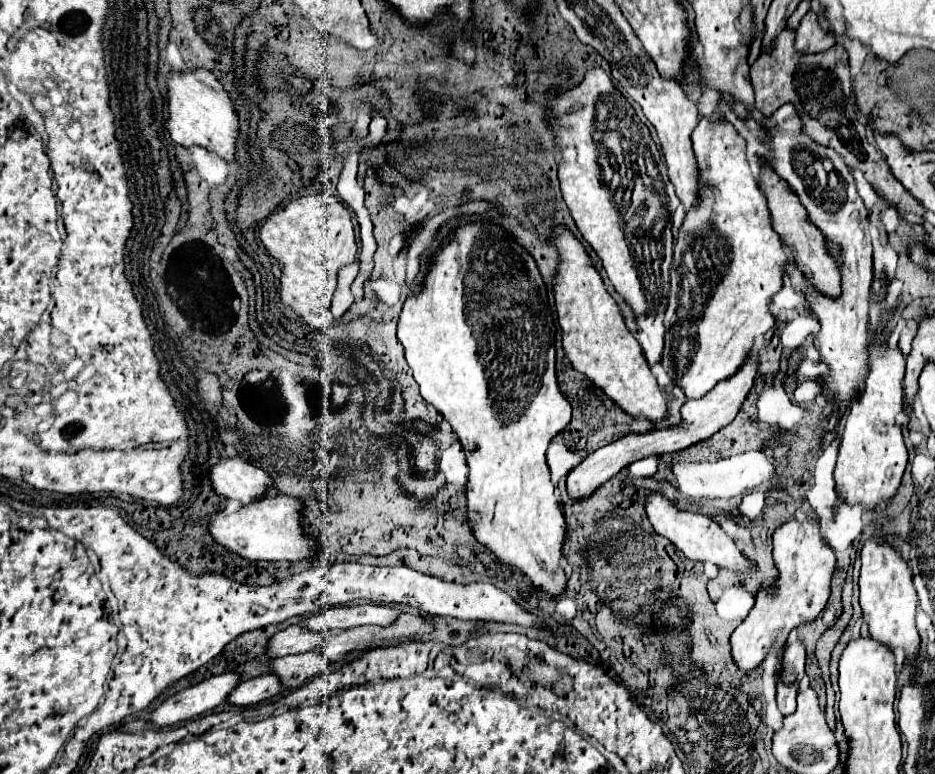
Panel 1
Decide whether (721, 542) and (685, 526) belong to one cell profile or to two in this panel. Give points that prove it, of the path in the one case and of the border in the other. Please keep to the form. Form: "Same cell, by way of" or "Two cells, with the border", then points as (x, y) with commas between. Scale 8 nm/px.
Same cell, by way of (702, 541)

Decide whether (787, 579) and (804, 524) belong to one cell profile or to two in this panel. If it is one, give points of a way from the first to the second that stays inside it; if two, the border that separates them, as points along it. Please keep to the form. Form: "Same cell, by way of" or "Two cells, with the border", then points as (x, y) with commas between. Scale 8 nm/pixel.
Same cell, by way of (796, 589), (811, 539)

